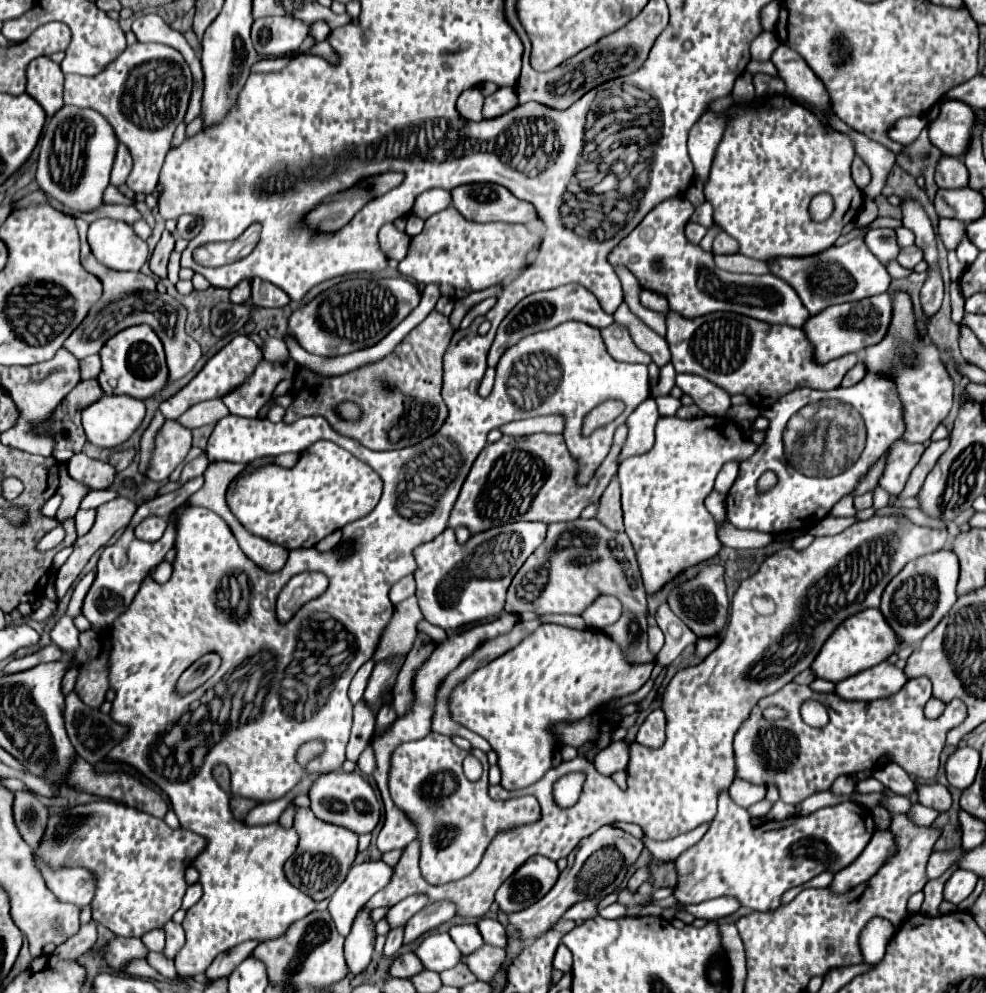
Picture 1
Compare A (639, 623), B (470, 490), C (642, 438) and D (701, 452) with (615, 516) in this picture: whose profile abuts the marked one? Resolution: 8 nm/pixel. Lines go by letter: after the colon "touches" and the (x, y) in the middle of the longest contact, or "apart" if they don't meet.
A: touches (607, 527)
B: touches (605, 488)
C: apart
D: touches (620, 503)

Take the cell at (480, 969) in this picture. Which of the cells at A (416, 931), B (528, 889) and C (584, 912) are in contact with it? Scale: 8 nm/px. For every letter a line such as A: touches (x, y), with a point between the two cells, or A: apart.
A: apart
B: apart
C: apart

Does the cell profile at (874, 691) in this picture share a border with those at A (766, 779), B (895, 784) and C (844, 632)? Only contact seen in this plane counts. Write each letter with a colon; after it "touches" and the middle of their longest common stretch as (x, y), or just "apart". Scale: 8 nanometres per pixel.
A: touches (872, 700)
B: apart
C: touches (860, 672)

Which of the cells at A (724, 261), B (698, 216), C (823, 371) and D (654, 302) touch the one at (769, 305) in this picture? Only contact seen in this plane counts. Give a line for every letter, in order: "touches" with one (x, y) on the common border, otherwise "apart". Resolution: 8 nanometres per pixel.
A: touches (735, 272)
B: touches (691, 215)
C: touches (736, 312)
D: touches (660, 294)

